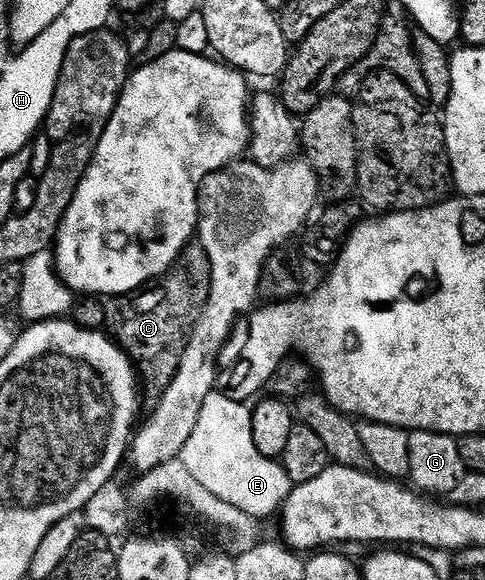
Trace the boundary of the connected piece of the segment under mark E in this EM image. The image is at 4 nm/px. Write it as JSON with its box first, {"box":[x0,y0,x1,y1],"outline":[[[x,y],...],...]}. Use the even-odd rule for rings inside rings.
{"box":[180,392,292,520],"outline":[[[221,392],[208,395],[204,408],[200,408],[200,420],[196,420],[196,428],[192,436],[188,436],[188,444],[184,444],[180,457],[184,468],[188,468],[212,496],[220,496],[220,500],[226,500],[232,508],[240,508],[240,512],[248,512],[248,516],[265,520],[281,511],[292,483],[281,461],[264,457],[256,448],[251,411],[247,403],[228,400]]]}

